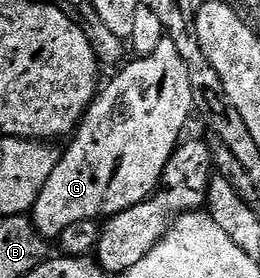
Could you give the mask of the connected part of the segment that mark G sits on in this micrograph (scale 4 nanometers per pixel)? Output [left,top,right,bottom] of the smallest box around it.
[30,36,194,240]

